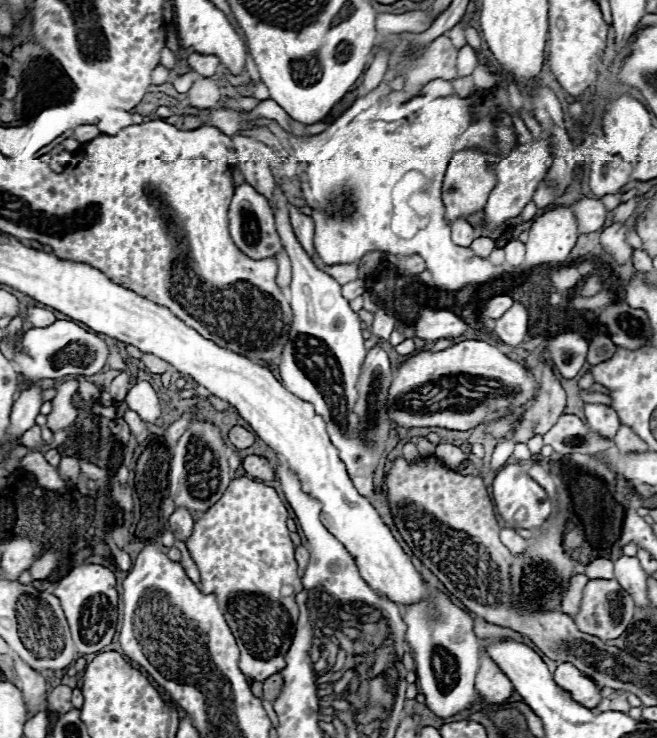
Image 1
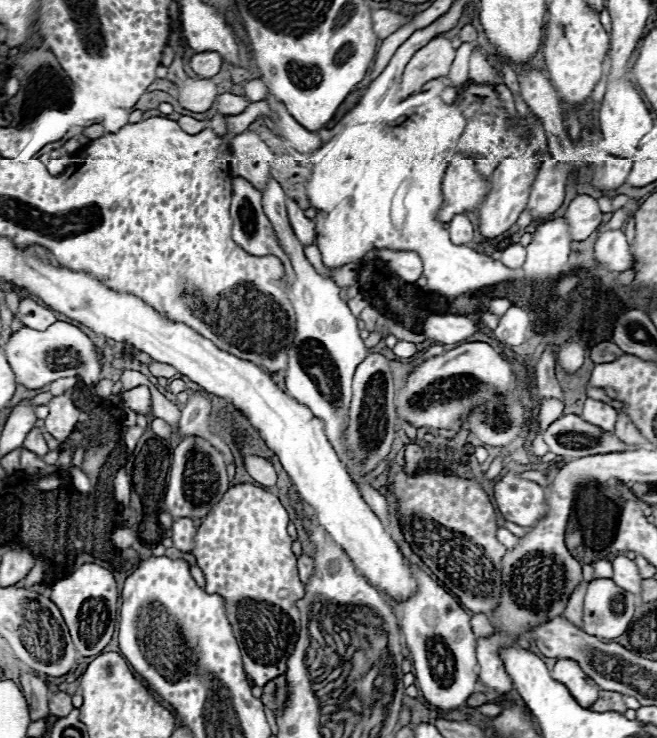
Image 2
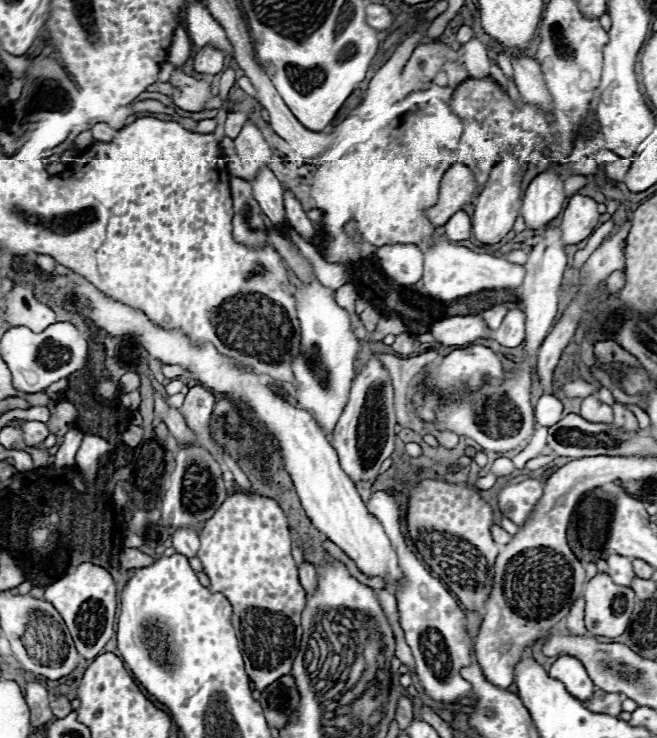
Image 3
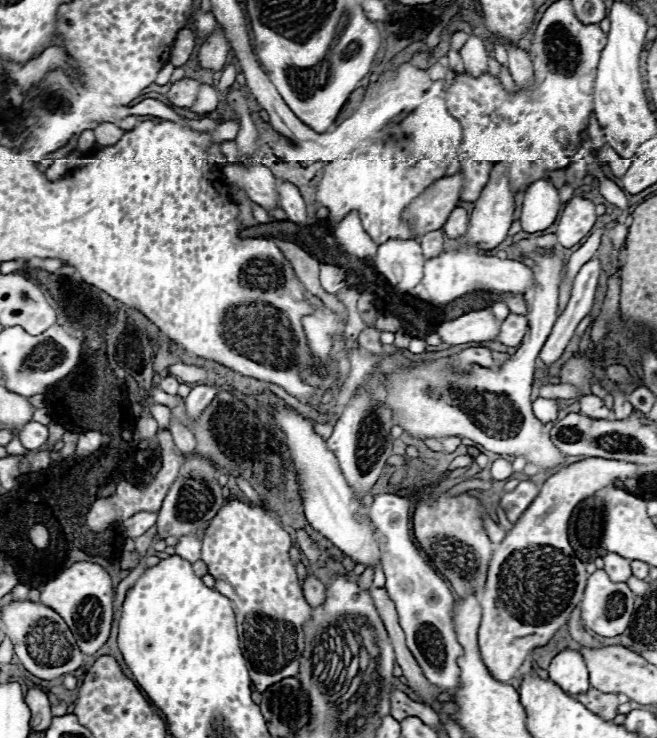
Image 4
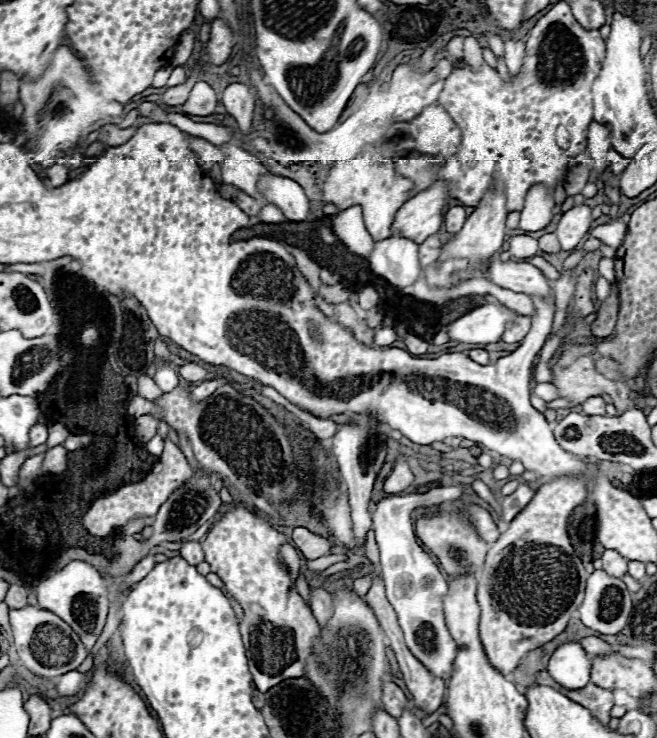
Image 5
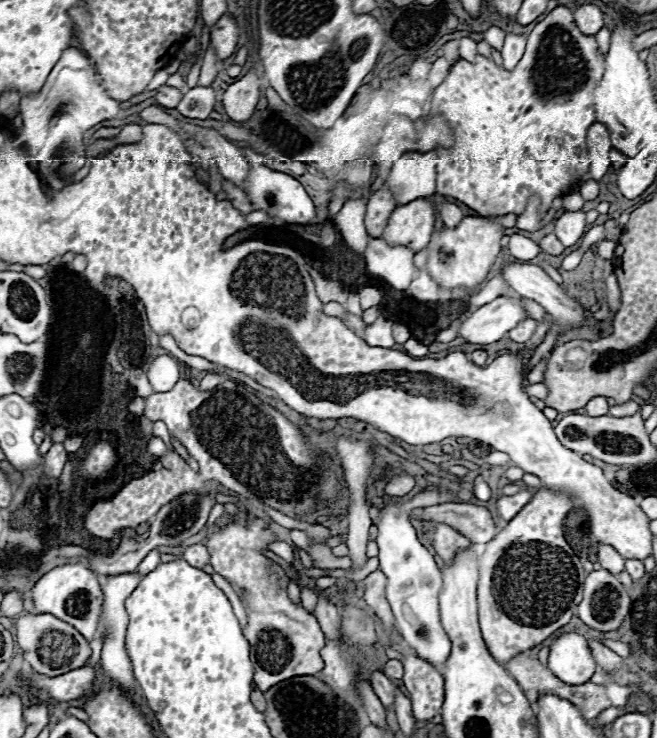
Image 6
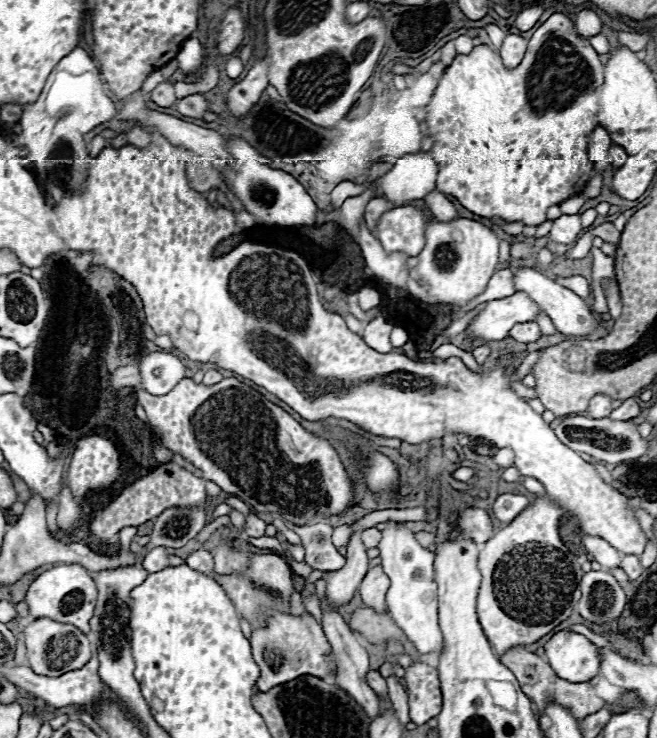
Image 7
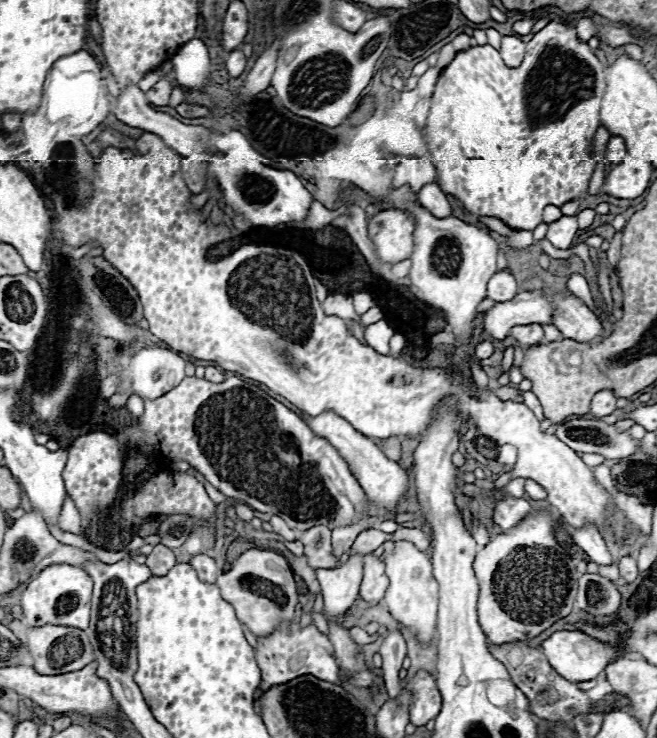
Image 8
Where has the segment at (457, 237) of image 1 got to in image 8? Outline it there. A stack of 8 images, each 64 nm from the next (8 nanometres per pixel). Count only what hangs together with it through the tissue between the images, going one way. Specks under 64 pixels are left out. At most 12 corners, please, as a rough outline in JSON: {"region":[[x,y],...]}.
{"region":[[436,182],[422,186],[418,200],[438,218],[452,214]]}

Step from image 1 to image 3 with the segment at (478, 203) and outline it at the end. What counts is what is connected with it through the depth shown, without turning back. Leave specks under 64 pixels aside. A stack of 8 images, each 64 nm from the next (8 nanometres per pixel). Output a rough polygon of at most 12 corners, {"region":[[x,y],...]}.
{"region":[[462,164],[440,182],[438,202],[426,208],[434,228],[474,200],[476,182]]}

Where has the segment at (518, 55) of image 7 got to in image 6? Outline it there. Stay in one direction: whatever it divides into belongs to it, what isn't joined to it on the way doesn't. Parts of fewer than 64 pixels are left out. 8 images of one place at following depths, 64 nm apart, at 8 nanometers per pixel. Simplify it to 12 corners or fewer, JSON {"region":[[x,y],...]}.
{"region":[[506,34],[500,50],[506,70],[516,68],[526,36]]}

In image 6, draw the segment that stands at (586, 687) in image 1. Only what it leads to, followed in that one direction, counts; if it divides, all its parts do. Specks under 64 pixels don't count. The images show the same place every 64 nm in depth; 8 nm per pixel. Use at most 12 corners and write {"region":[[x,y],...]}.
{"region":[[582,634],[548,648],[548,668],[566,684],[584,684],[596,660]]}

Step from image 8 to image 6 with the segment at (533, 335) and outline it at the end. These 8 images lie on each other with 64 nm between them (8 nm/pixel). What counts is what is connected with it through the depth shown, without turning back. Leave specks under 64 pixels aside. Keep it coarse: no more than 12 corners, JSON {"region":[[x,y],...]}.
{"region":[[522,320],[506,336],[514,342],[526,342],[536,332],[538,322]]}

